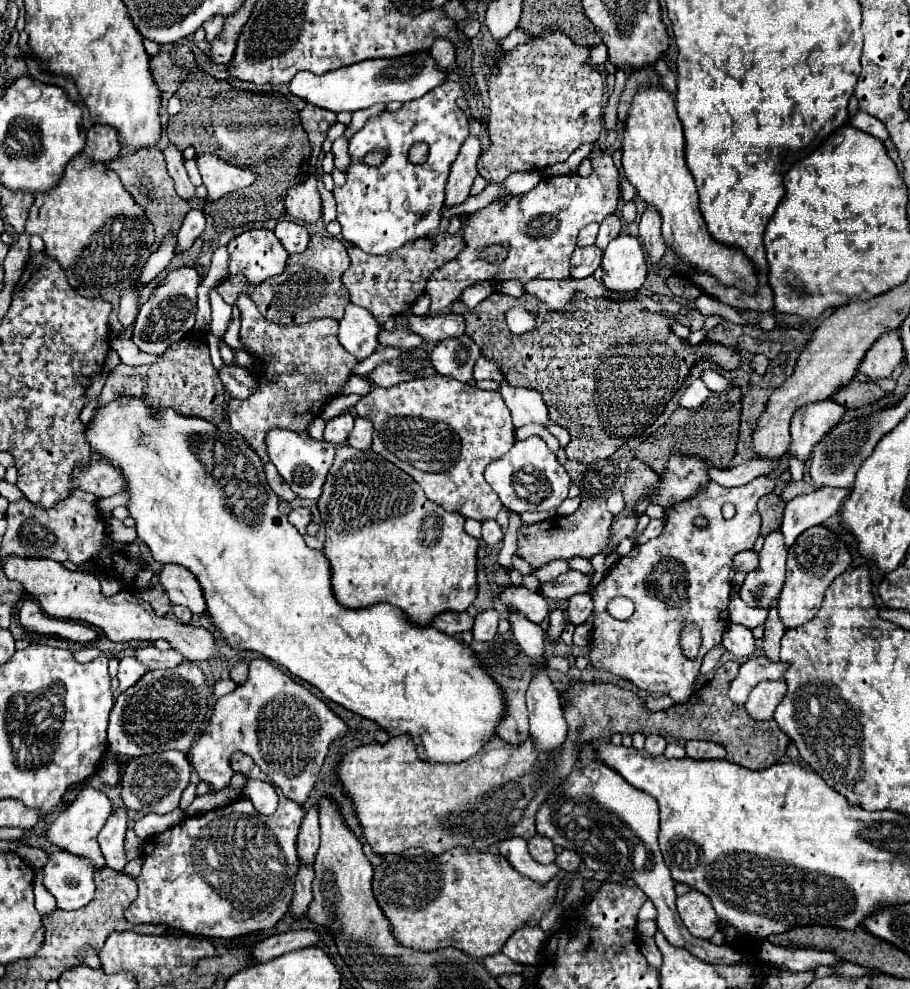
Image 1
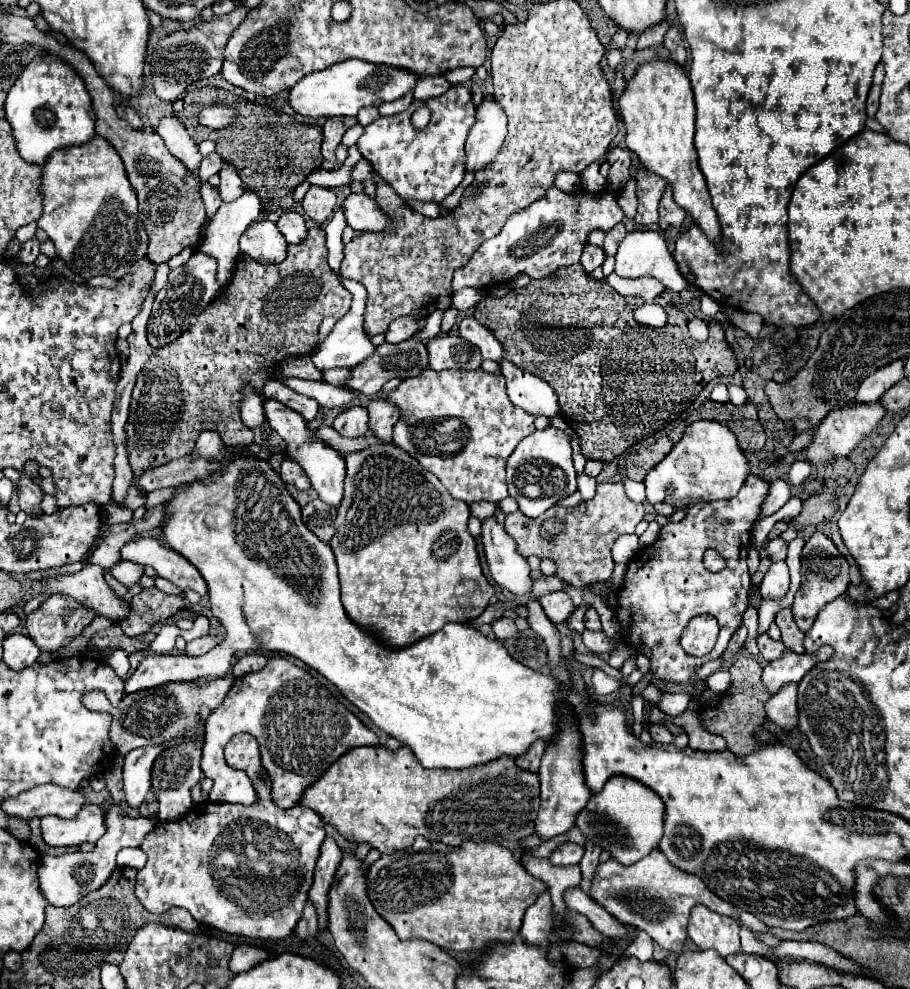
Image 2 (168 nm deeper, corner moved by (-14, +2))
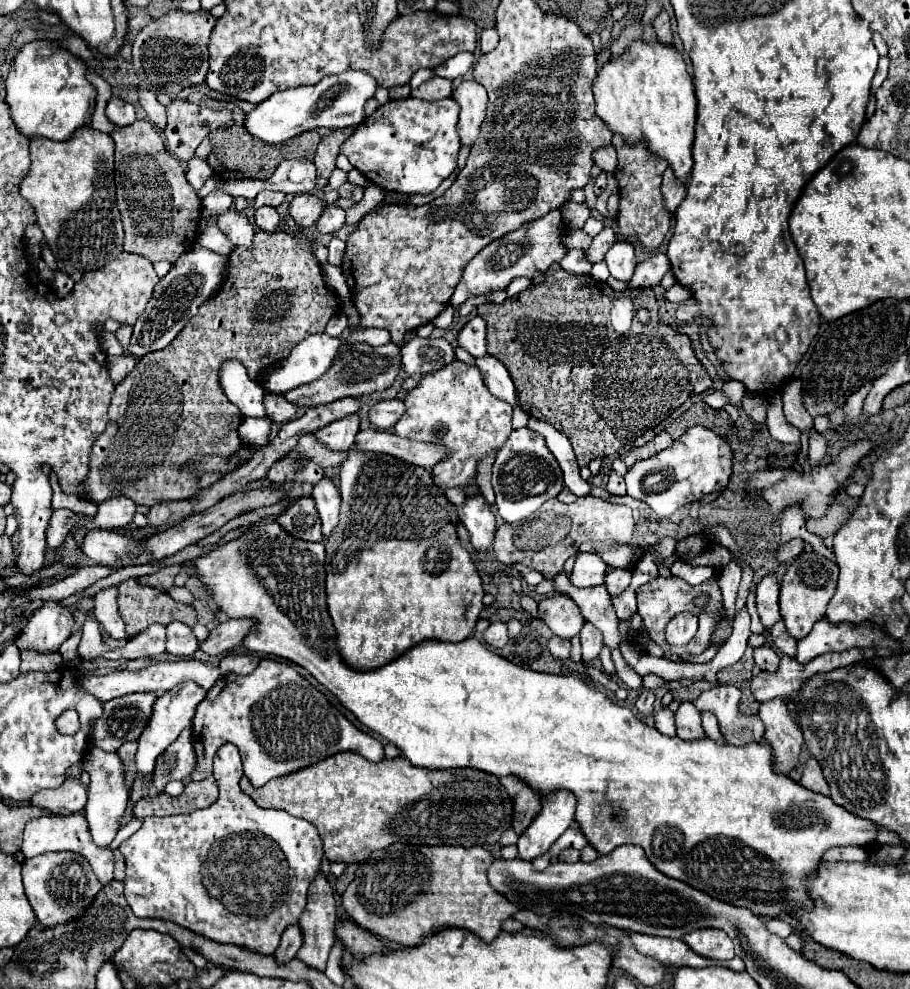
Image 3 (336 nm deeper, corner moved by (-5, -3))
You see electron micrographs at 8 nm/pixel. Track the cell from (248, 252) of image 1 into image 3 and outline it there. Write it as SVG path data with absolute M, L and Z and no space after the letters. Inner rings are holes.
M229 209L229 211L221 213L217 223L219 223L219 229L231 239L231 243L235 247L239 247L239 245L251 245L251 235L255 233L253 225L249 223L247 217L239 215L235 209Z

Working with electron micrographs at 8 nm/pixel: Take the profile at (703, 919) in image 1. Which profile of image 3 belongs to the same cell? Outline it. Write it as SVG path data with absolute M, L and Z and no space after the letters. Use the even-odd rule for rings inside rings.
M697 929L683 935L683 941L701 957L729 961L735 957L733 941L721 929Z

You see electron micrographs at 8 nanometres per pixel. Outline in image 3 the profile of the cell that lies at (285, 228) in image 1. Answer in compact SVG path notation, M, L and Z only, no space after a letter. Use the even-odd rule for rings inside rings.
M265 205L255 211L255 225L259 225L263 231L275 231L275 229L281 229L281 217L277 209Z

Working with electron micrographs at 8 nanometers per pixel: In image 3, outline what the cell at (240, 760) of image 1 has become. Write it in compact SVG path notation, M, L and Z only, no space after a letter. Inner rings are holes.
M235 745L219 749L213 775L219 785L219 797L213 805L193 813L145 817L139 831L121 843L119 851L125 857L125 899L137 917L167 919L211 941L271 955L285 927L295 925L307 905L307 889L319 873L323 859L321 839L309 821L285 811L261 809L239 789L243 765Z

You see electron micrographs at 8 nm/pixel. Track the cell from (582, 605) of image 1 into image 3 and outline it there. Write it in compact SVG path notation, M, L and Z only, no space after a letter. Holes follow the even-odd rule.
M585 623L585 627L581 629L581 649L583 649L583 663L591 663L593 659L599 657L601 647L603 647L603 635L597 627L593 627L591 623Z

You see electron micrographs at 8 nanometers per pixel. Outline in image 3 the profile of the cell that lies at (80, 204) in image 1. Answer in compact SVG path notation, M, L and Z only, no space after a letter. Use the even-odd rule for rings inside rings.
M83 125L67 141L51 141L47 137L31 137L31 167L23 177L19 189L21 195L33 205L37 213L37 225L43 229L45 243L55 255L59 271L91 271L101 269L123 251L123 225L121 215L115 203L115 181L113 181L113 149L115 143L107 133L95 131L89 125Z

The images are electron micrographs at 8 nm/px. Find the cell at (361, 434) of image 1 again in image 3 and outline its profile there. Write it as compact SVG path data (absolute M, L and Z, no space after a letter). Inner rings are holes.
M387 399L387 401L379 401L371 407L369 419L377 429L389 429L401 419L401 415L405 411L407 411L407 407L401 399Z

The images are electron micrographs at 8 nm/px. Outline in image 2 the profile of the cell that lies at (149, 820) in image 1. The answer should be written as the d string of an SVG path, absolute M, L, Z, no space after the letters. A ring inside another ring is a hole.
M114 804L110 810L106 810L106 834L96 842L92 852L70 852L64 856L42 856L38 878L40 878L40 890L44 892L46 900L52 906L72 906L82 896L86 896L92 890L98 890L104 886L116 868L116 854L124 846L140 846L148 832L158 824L156 818L126 818Z

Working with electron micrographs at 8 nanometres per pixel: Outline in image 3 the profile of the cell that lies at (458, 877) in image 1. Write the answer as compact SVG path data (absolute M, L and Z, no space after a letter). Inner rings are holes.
M393 843L391 847L379 849L367 857L367 861L359 863L355 871L355 879L347 885L343 893L341 907L345 913L363 929L391 941L397 945L417 945L421 937L441 931L445 927L461 927L473 931L483 941L493 941L501 931L501 921L513 917L519 907L507 901L503 895L495 893L487 881L487 867L491 865L493 855L483 847L427 847L427 845L403 845Z

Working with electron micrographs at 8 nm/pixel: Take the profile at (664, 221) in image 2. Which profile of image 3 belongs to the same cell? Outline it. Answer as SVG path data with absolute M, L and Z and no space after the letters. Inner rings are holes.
M667 167L667 171L663 173L663 185L661 185L663 197L665 197L665 205L669 211L675 211L679 207L679 203L685 199L687 195L687 187L683 185L683 181L679 181L673 173L671 167Z

